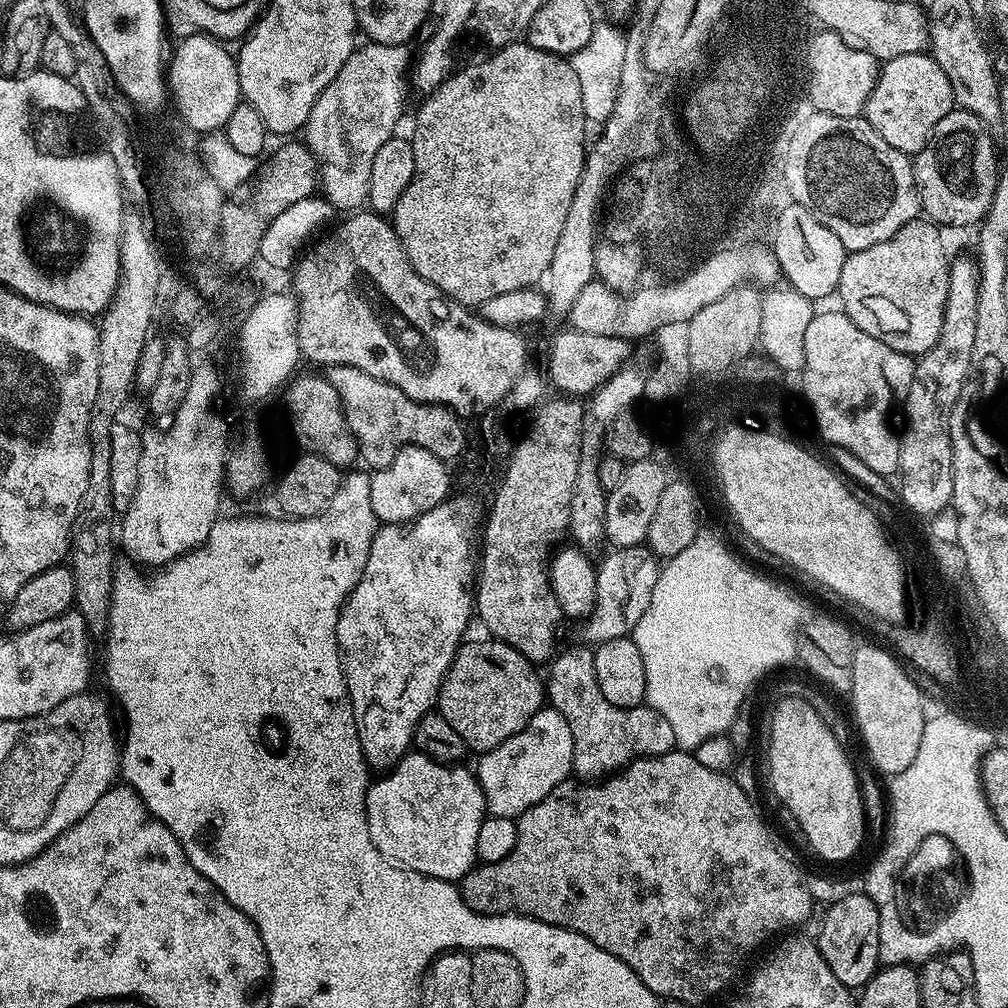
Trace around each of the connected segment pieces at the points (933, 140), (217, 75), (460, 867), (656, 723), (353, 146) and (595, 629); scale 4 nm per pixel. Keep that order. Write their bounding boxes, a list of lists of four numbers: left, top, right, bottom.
[[912,110,998,229],[166,34,242,134],[366,750,486,882],[546,647,676,778],[304,42,412,212],[583,547,661,646]]

